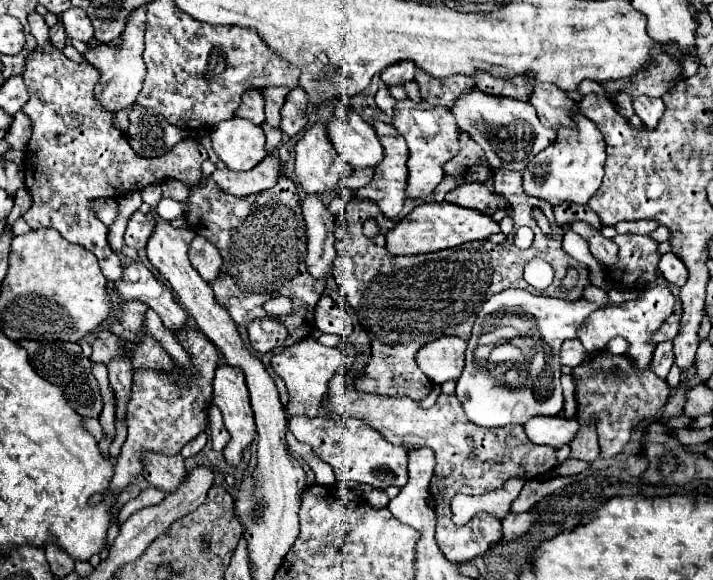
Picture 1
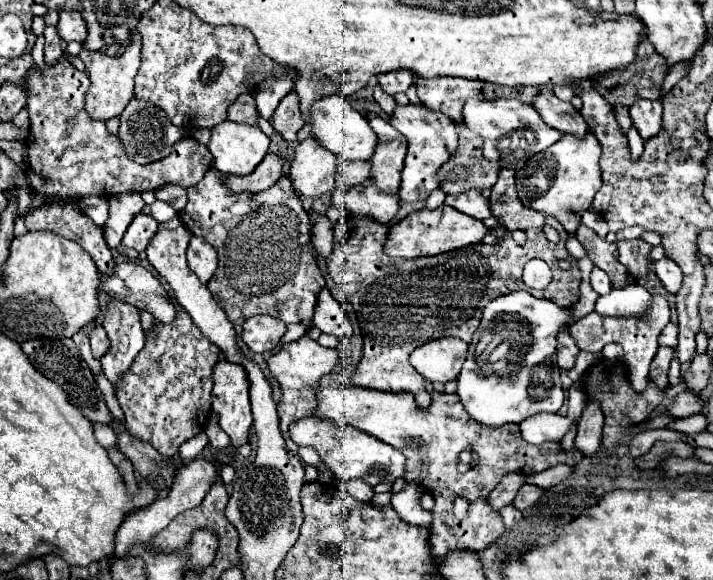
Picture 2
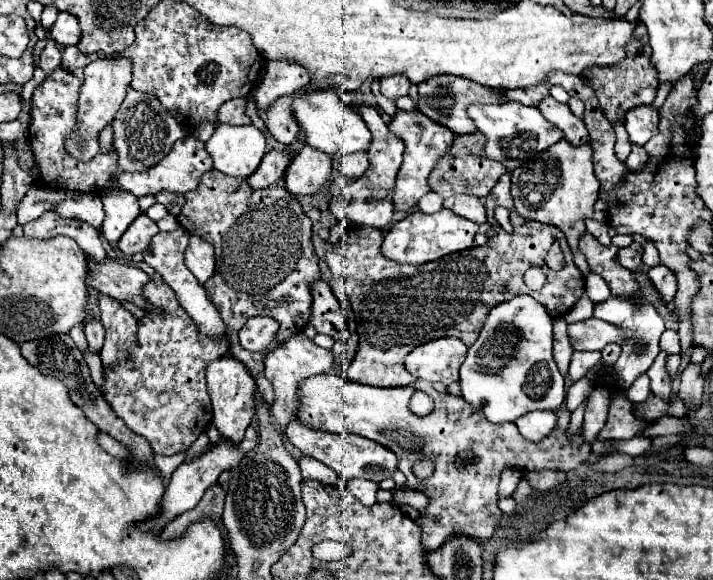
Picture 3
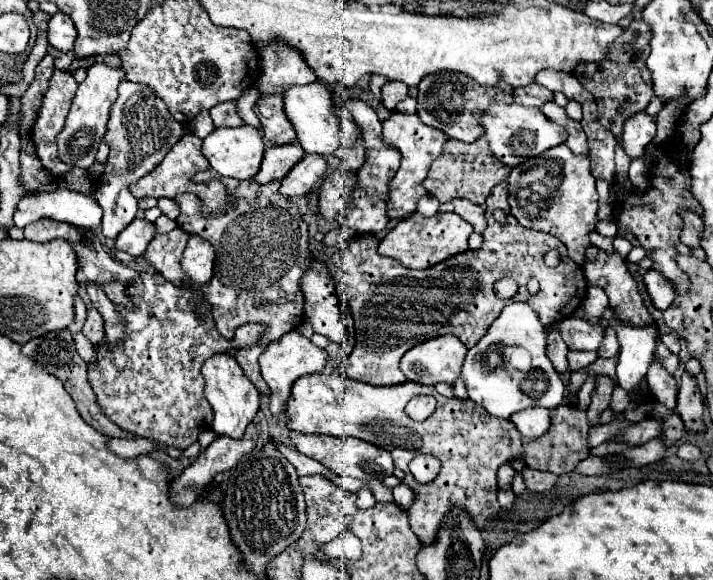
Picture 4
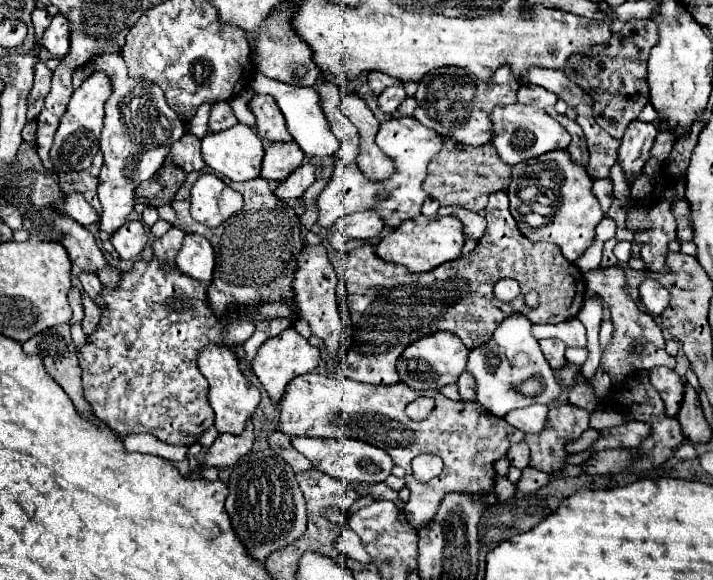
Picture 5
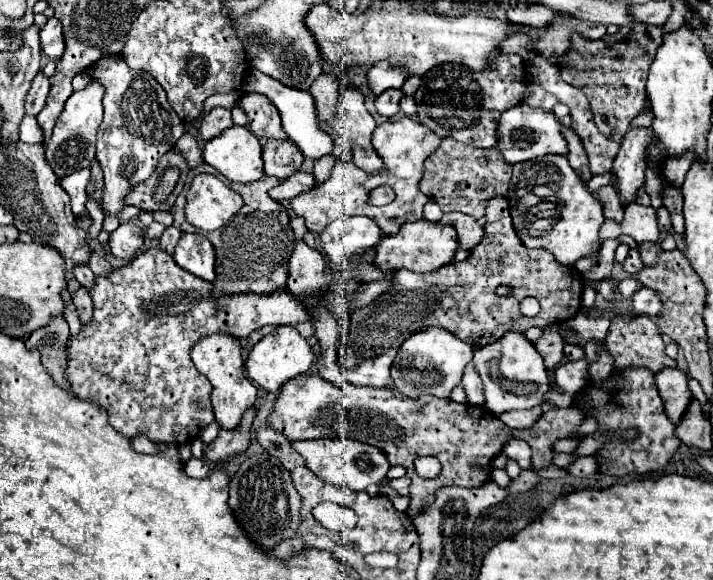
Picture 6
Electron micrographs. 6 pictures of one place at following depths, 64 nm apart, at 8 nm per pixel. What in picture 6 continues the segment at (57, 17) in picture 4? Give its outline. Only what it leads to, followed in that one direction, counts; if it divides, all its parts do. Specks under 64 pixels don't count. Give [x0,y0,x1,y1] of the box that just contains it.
[40,18,64,60]

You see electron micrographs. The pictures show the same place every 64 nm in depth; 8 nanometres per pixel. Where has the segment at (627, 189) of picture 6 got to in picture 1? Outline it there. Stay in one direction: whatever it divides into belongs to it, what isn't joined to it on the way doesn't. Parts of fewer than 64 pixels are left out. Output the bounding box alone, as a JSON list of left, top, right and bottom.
[632,96,664,130]

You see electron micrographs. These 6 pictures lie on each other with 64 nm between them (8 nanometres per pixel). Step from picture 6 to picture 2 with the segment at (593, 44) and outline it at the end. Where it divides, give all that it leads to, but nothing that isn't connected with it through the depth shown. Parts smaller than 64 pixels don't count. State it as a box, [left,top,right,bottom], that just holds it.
[592,36,666,108]

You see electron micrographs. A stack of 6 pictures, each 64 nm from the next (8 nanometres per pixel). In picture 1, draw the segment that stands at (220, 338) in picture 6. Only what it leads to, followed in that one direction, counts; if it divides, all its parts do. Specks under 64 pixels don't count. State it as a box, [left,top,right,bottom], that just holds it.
[212,364,256,466]

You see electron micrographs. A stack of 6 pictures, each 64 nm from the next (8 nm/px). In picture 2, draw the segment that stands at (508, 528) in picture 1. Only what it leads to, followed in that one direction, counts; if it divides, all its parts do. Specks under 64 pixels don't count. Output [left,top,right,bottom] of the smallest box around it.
[500,504,522,528]

